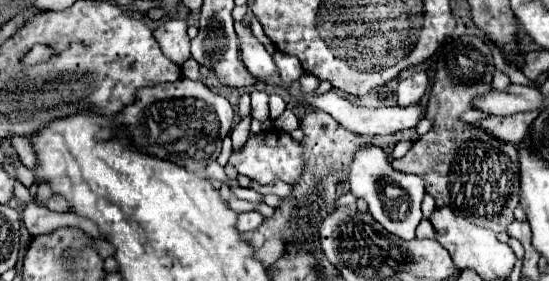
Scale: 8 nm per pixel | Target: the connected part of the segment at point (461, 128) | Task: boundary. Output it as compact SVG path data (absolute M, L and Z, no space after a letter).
M455 34L443 46L437 54L437 74L435 82L429 94L429 102L425 108L425 118L431 120L433 128L425 136L421 136L411 150L403 156L393 160L391 164L403 172L419 172L427 182L427 194L435 198L435 204L439 208L449 206L455 214L465 216L473 224L481 228L491 228L493 232L505 232L505 228L515 220L513 210L519 206L519 148L511 142L503 142L495 138L493 134L487 134L481 126L467 124L461 120L461 114L473 108L473 100L479 96L485 96L491 90L491 78L495 72L493 54L487 42L473 34Z

